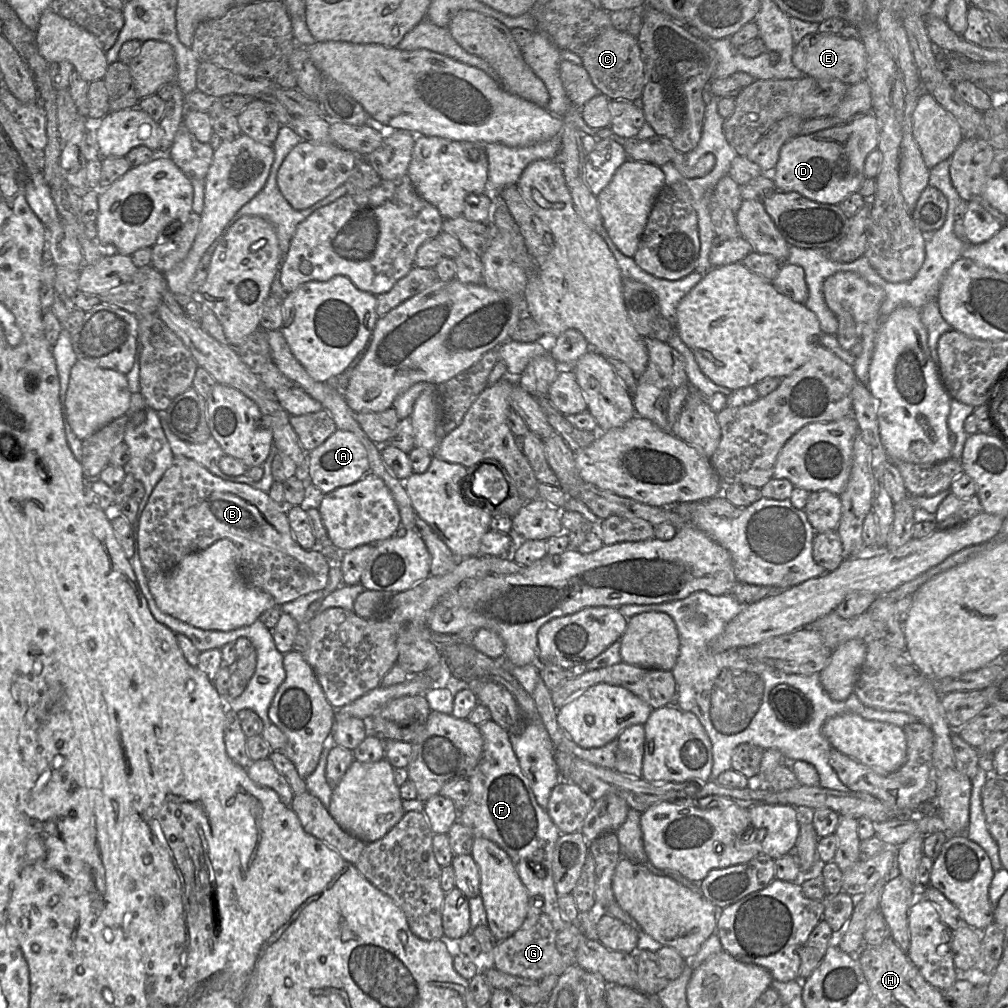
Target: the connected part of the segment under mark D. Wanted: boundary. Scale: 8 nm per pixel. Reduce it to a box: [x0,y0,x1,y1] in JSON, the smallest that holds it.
[769,113,878,205]

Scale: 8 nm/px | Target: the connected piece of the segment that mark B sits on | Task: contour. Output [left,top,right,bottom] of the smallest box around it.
[138,456,332,605]

